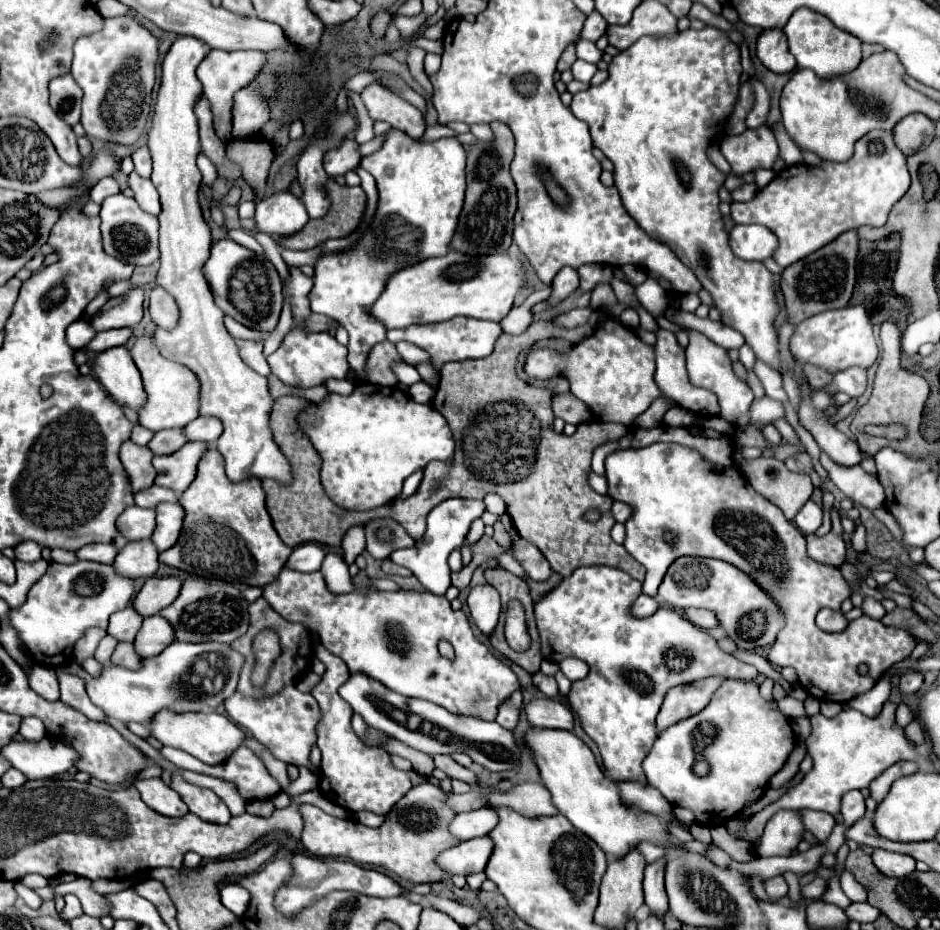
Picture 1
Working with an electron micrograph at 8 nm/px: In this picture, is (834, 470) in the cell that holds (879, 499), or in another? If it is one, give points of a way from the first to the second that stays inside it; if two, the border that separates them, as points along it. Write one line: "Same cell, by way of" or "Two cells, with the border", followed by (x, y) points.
Same cell, by way of (877, 496)

